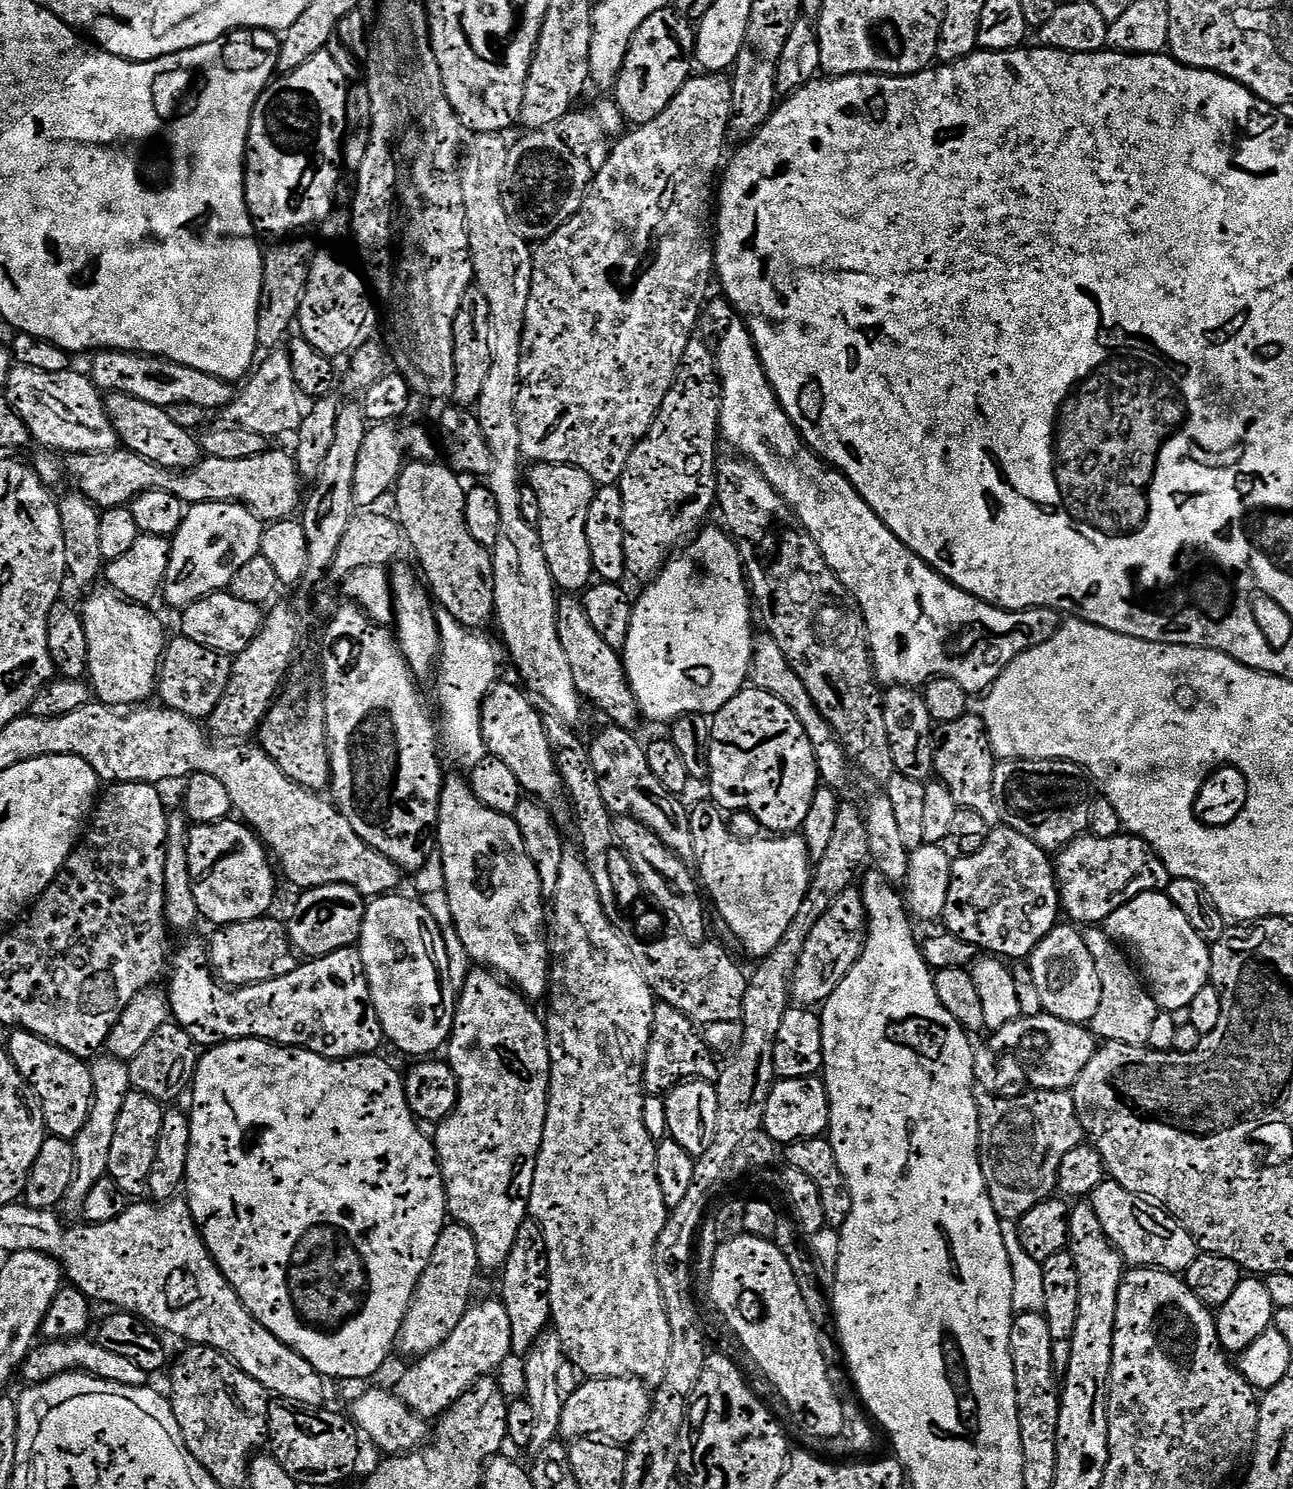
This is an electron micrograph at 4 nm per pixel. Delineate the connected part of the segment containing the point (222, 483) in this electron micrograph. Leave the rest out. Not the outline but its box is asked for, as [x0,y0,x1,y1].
[182,452,302,521]

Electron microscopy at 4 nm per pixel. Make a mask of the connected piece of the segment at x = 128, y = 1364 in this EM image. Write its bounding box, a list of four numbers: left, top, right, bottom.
[18,1336,150,1386]

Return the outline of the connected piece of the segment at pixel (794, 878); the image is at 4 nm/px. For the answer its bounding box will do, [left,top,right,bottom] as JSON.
[691,803,813,958]

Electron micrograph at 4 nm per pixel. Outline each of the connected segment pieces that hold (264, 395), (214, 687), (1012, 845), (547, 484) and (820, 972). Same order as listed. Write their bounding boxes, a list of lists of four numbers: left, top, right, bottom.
[[223,347,313,438],[159,634,226,718],[942,826,1062,958],[532,462,597,589],[792,887,866,1006]]

